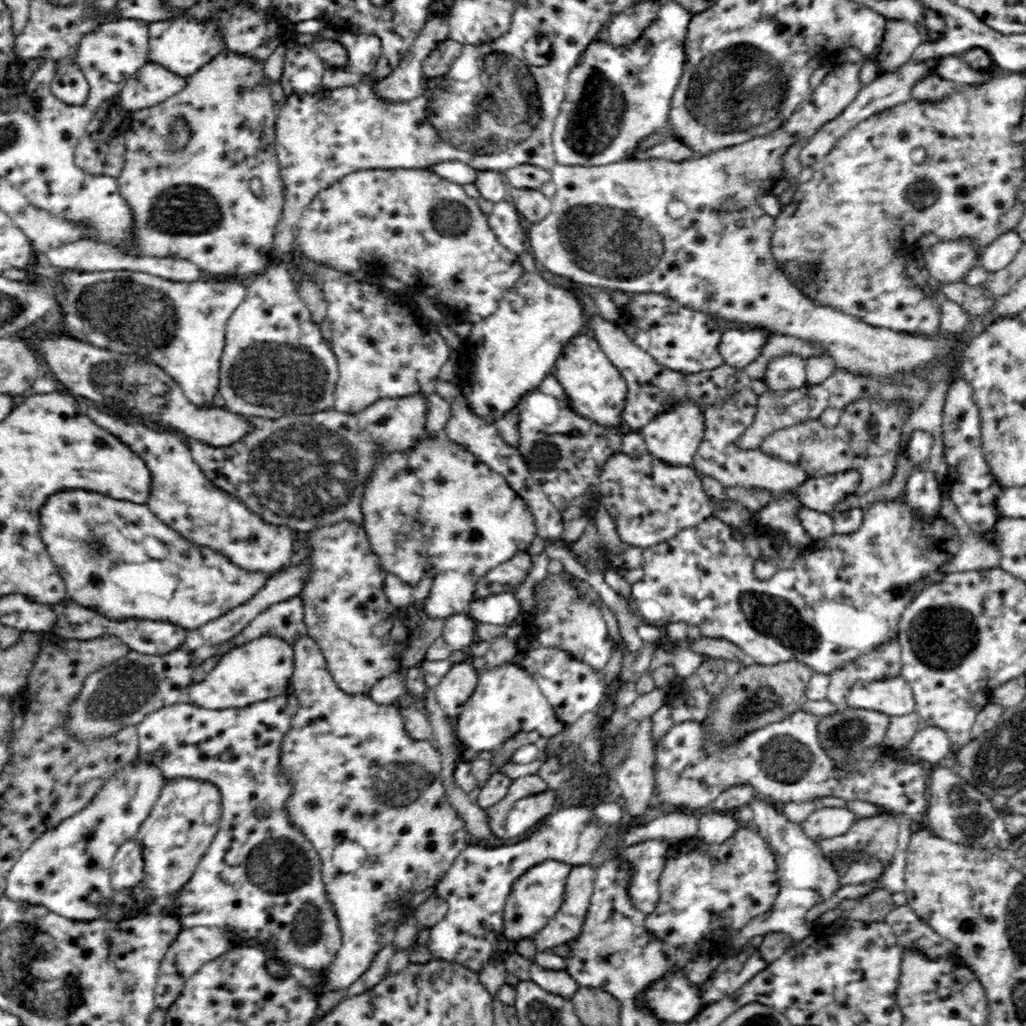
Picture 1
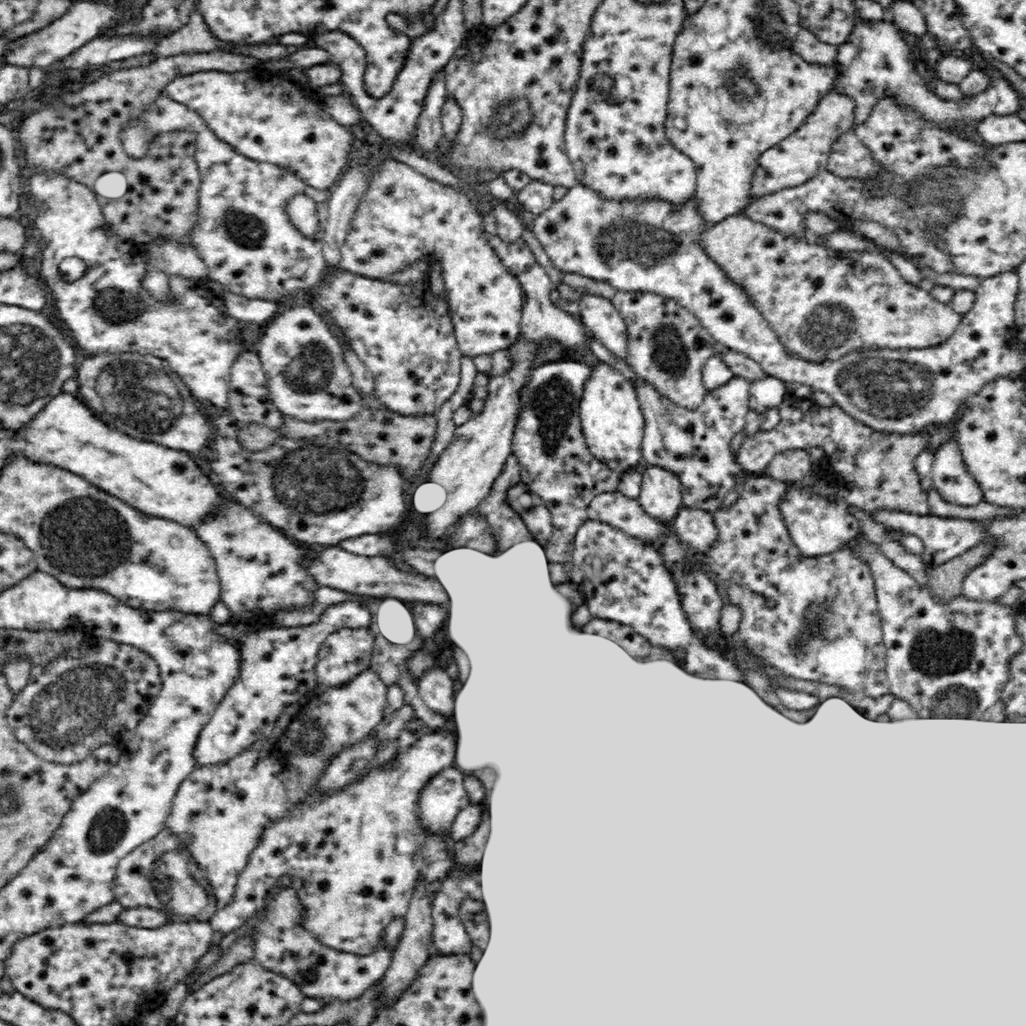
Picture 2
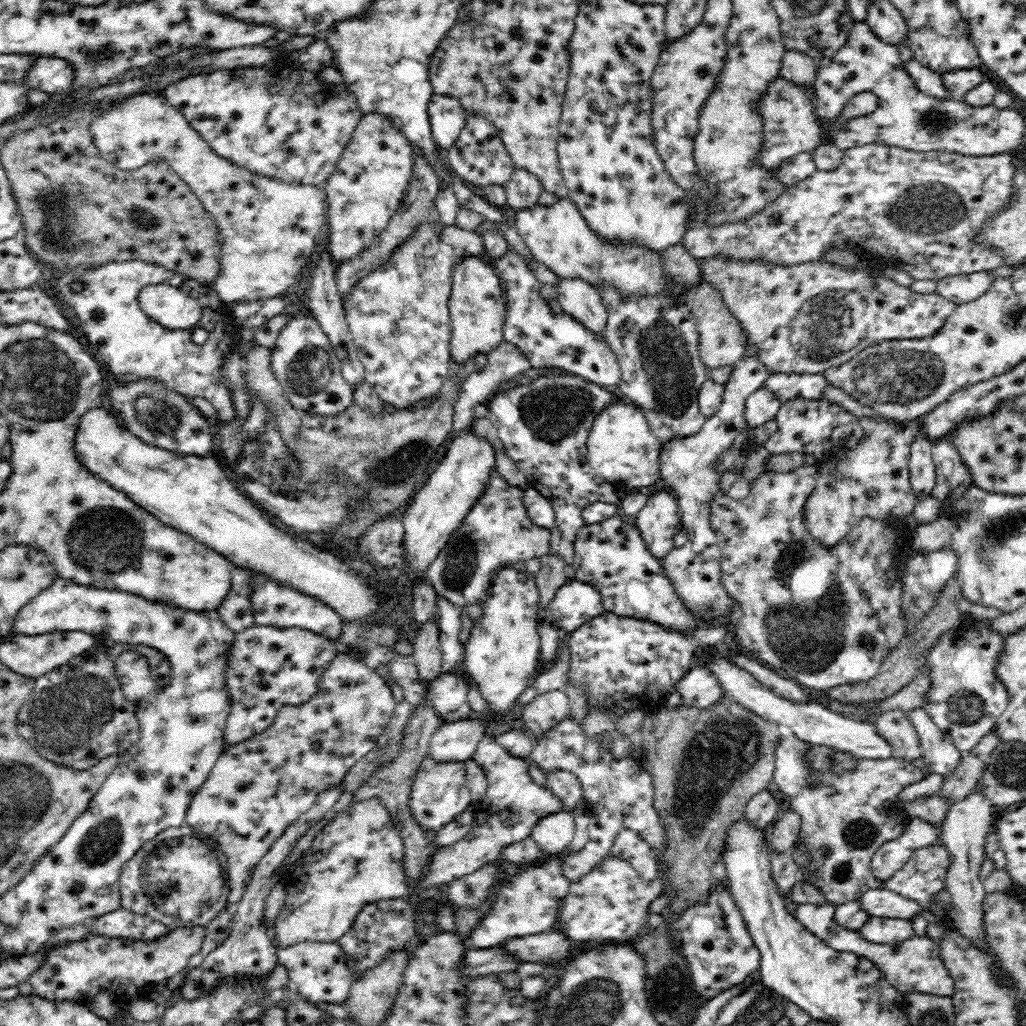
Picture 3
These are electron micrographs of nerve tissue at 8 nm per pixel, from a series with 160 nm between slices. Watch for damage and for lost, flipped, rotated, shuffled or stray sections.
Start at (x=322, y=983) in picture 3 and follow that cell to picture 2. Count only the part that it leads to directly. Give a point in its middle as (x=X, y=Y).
(x=281, y=945)

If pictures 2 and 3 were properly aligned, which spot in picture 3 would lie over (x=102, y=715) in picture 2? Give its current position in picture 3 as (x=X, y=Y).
(x=112, y=712)

